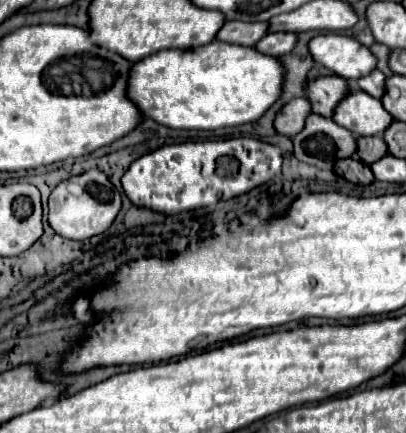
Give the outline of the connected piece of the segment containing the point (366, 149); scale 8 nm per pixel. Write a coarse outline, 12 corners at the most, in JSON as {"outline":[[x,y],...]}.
{"outline":[[379,136],[357,138],[357,156],[373,164],[387,154]]}

